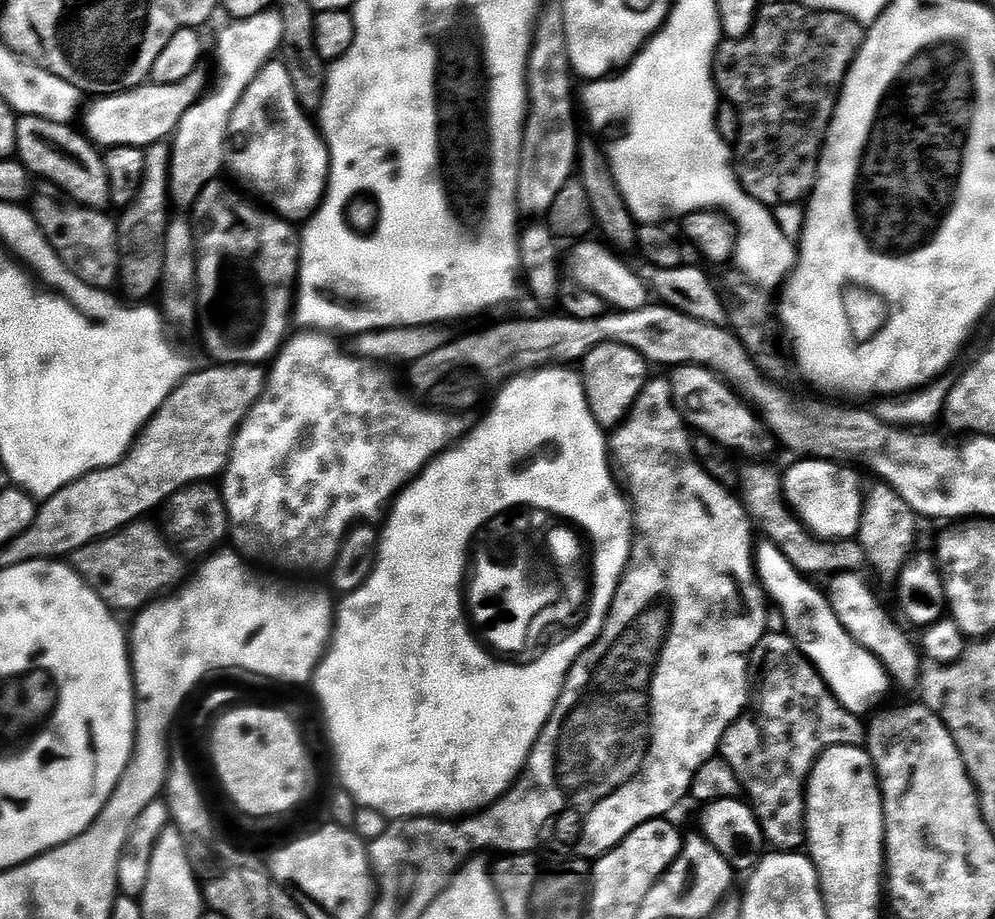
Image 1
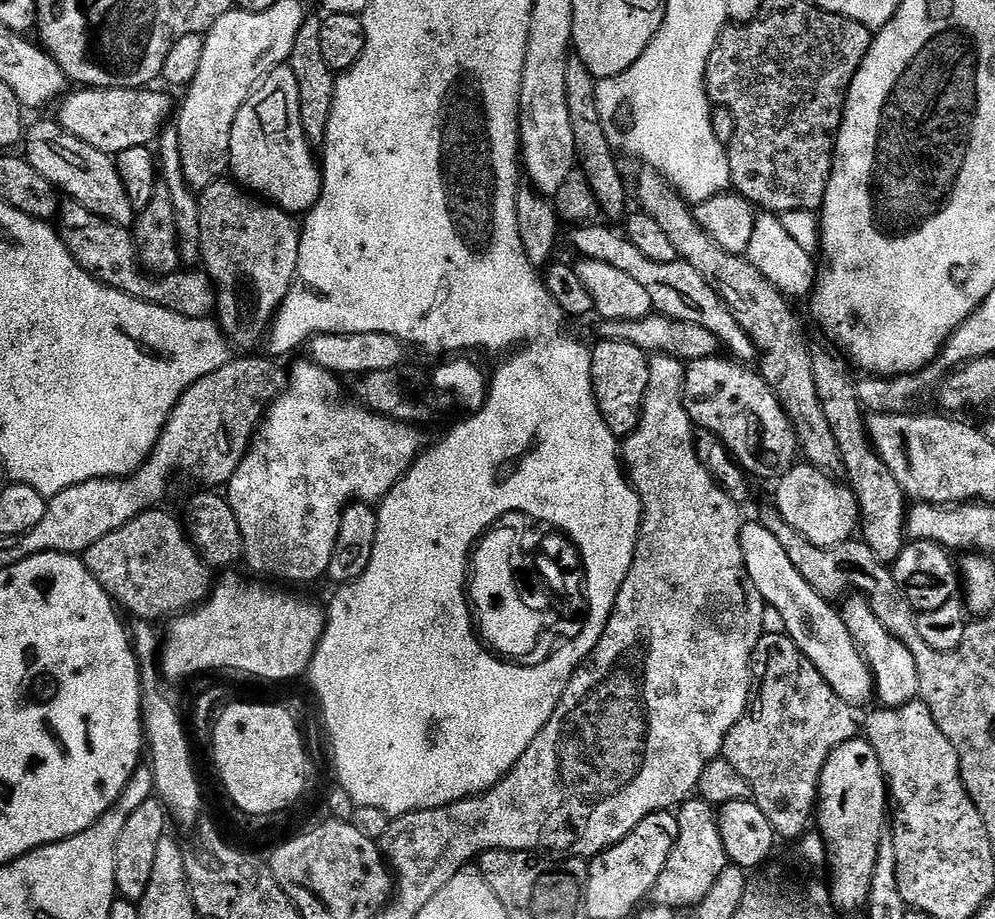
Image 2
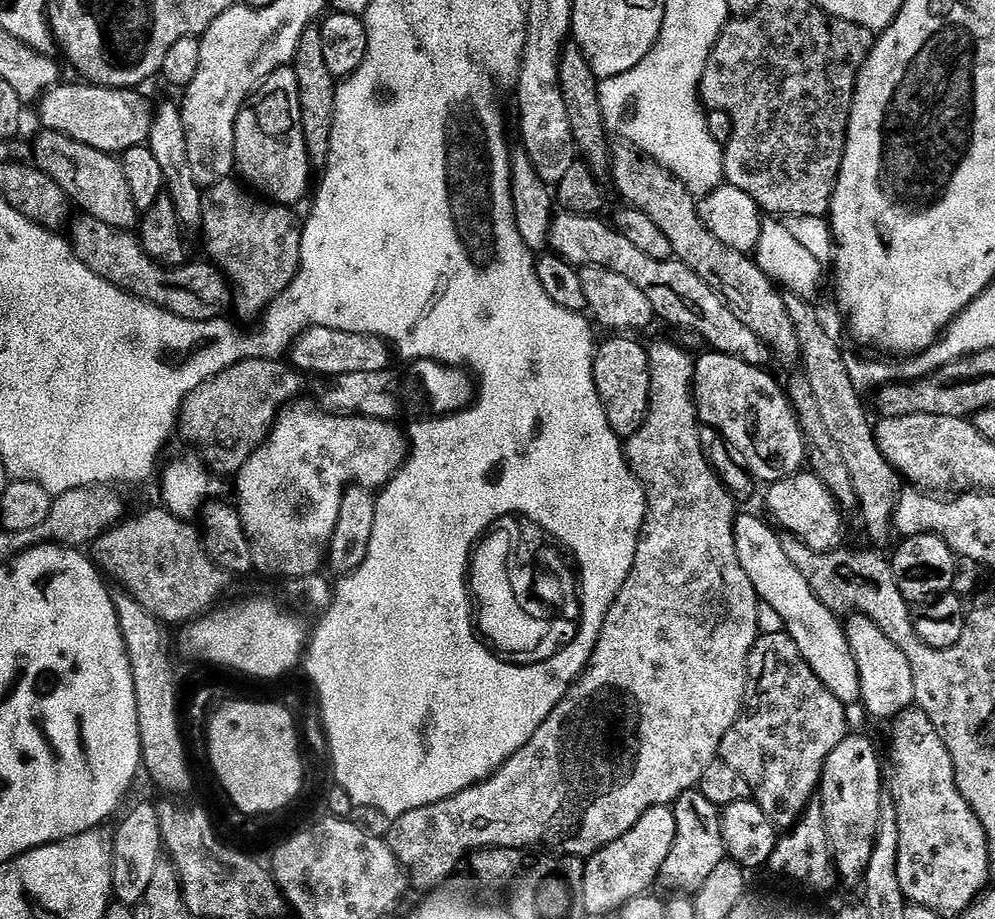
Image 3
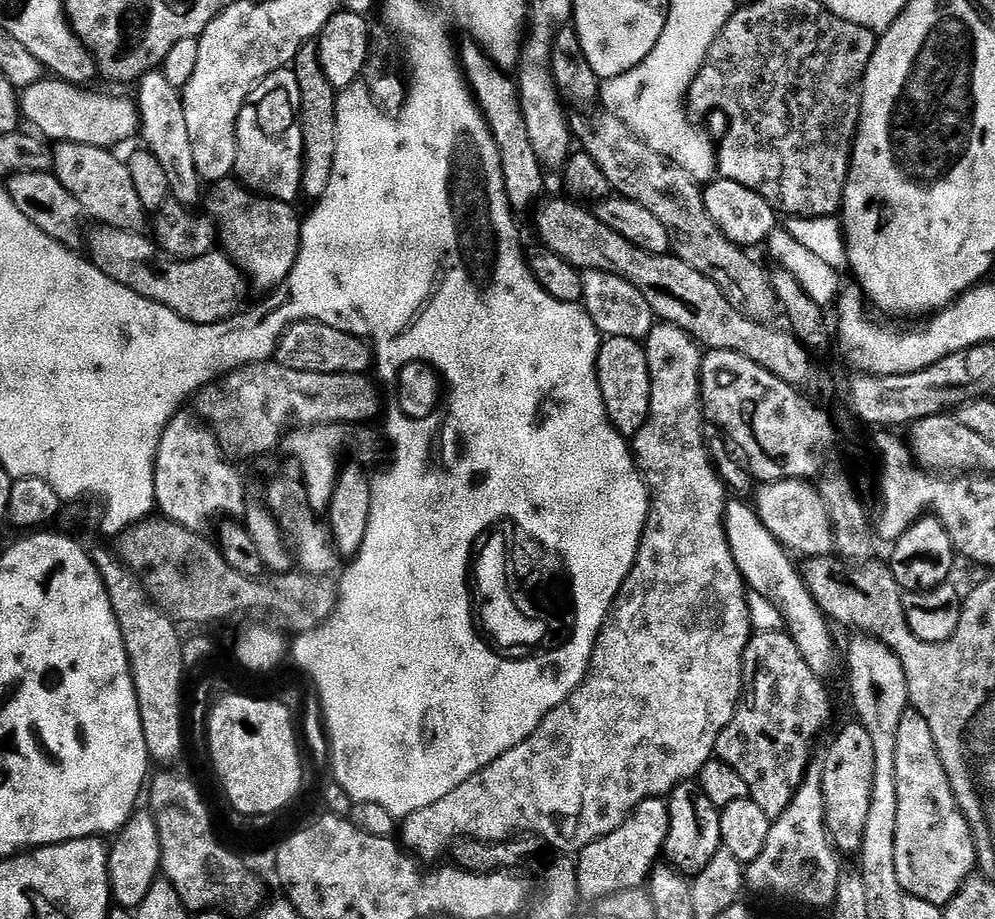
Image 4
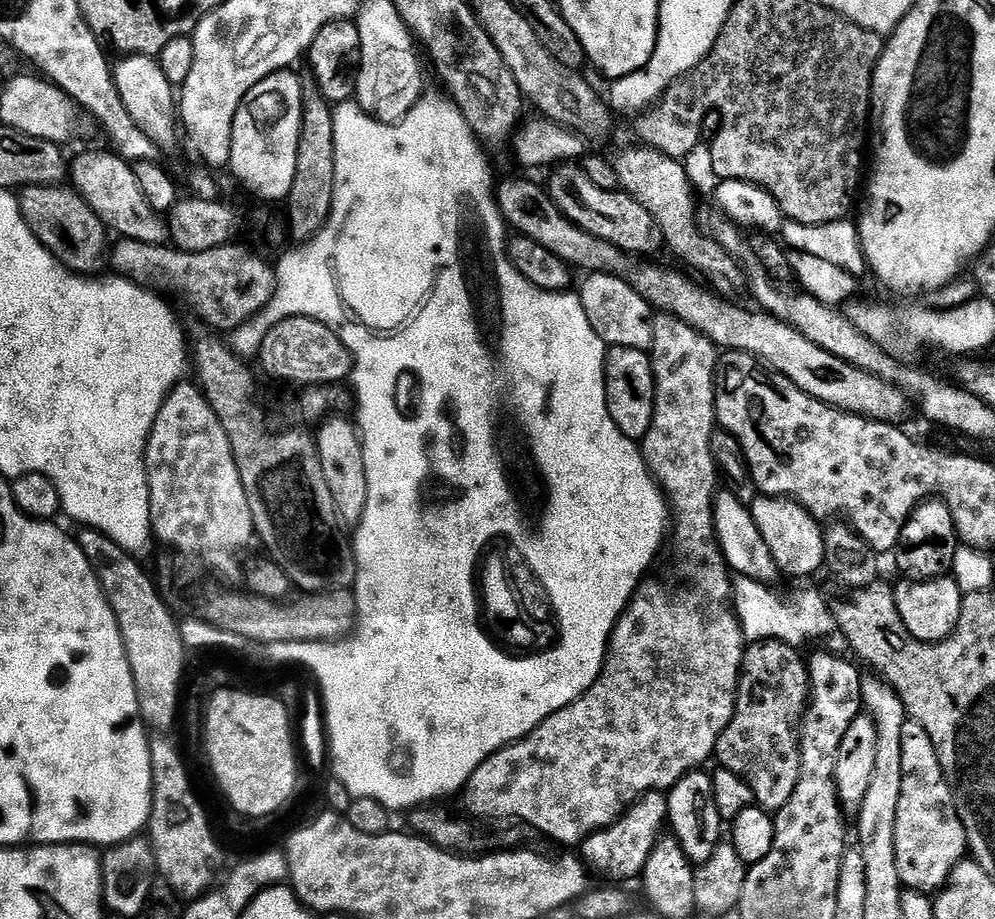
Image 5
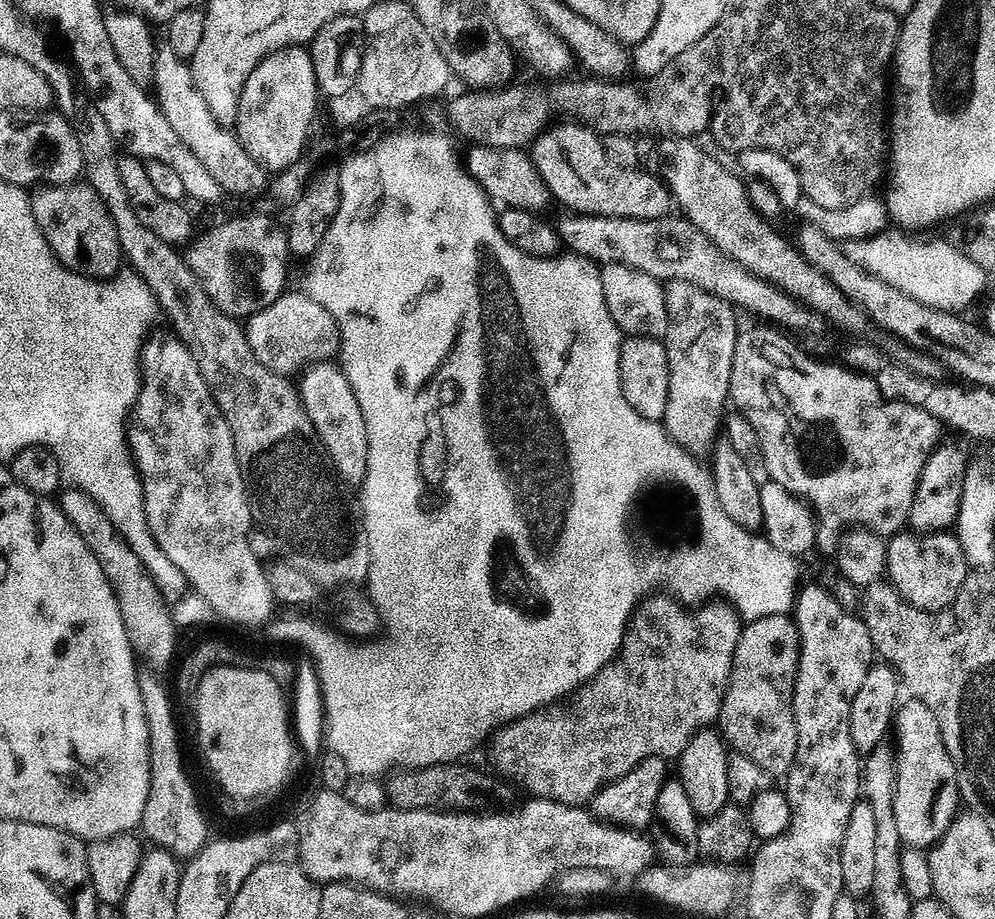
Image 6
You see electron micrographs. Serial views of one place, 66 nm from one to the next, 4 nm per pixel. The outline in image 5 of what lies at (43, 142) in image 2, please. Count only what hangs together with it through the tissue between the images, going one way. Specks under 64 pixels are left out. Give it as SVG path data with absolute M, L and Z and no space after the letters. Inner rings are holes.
M115 151L84 152L76 161L73 159L70 164L70 184L117 237L143 244L169 243L169 221L156 212L146 200L146 194L142 194L135 167Z

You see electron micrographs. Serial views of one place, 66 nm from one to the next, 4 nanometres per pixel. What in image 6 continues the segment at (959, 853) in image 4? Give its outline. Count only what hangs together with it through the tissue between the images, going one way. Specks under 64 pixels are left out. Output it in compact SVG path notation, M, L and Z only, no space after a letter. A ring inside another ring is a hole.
M908 728L895 745L896 793L894 794L894 818L898 822L901 845L912 850L937 847L947 836L953 821L958 818L956 807L962 801L956 790L952 764L940 745L939 735L920 728Z

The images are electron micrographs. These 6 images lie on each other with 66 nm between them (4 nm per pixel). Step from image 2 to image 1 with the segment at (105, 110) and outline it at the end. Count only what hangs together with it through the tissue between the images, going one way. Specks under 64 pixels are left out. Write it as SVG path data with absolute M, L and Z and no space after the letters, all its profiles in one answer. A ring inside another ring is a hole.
M198 67L193 70L188 77L185 78L182 82L177 84L158 84L155 82L145 82L140 85L138 88L131 88L129 92L113 92L110 96L101 96L99 98L93 99L91 102L92 105L85 107L82 112L82 120L84 116L84 125L82 125L83 131L86 133L89 140L93 144L99 146L101 149L107 150L110 148L142 148L145 150L151 149L151 144L156 144L159 140L167 141L169 137L173 135L176 131L176 127L182 122L182 118L186 114L186 110L190 110L190 106L194 106L200 100L200 97L205 95L206 89L210 84L210 76L204 73L205 69L203 67Z

